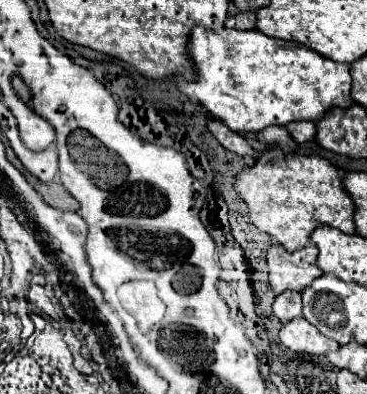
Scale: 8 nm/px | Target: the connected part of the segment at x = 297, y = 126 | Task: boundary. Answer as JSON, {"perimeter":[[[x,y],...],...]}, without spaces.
{"perimeter":[[[294,121],[294,123],[286,125],[286,129],[296,143],[314,141],[314,137],[316,137],[316,125],[312,121]]]}

